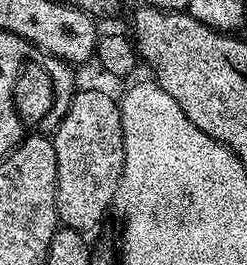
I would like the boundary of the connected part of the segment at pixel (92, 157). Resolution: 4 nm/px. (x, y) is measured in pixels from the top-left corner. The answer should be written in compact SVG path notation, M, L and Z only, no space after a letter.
M96 88L77 91L66 110L62 123L55 125L56 136L51 137L54 154L58 162L56 175L56 214L59 223L85 234L91 234L104 220L104 215L113 207L118 182L124 169L124 135L120 105Z

